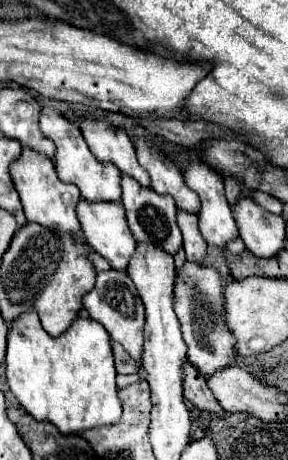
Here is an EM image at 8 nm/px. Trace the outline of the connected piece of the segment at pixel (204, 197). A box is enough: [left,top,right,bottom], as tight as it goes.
[183,161,239,249]

